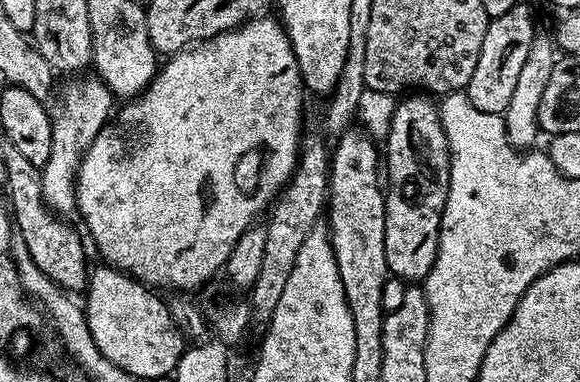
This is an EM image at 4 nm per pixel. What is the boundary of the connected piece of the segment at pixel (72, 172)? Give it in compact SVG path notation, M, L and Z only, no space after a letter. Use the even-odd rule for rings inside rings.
M74 76L66 80L63 86L61 83L60 93L57 95L59 110L55 109L52 114L52 156L48 156L45 166L41 167L42 191L46 197L46 204L59 216L70 216L66 214L75 213L74 183L78 176L78 165L82 162L82 157L85 156L92 140L96 140L98 133L111 121L112 111L116 106L113 92L101 78L84 77L86 76Z

